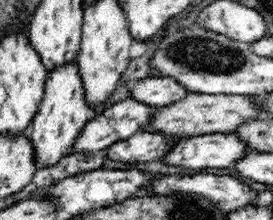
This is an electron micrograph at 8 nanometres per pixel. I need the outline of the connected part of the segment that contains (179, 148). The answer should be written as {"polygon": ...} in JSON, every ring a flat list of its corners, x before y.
{"polygon":[[234,132,210,133,180,138,162,160,168,165,182,165,194,170,207,167,224,169,236,165,250,151,253,150]]}

